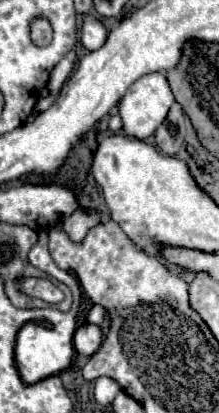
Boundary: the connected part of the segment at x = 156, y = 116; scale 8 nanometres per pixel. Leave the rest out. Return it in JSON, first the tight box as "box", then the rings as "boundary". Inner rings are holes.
{"box":[119,72,175,140],"boundary":[[[161,72],[141,76],[131,84],[119,102],[123,132],[137,140],[147,140],[163,124],[175,102],[167,78]]]}

